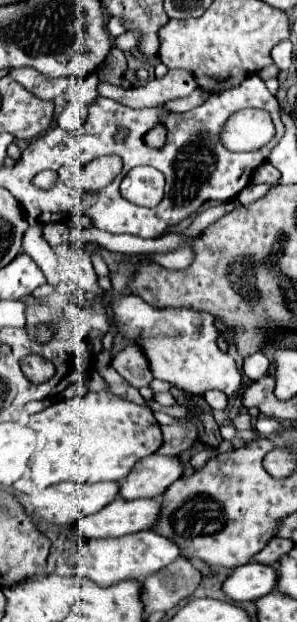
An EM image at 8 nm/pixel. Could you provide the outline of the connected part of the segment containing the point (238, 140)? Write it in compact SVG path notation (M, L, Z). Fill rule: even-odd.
M240 110L226 120L220 142L233 152L256 151L274 138L276 130L266 112Z

